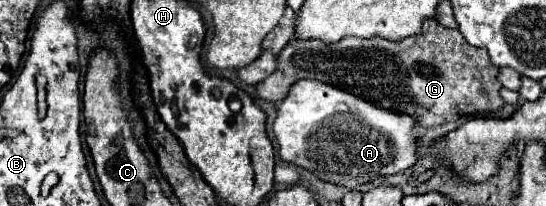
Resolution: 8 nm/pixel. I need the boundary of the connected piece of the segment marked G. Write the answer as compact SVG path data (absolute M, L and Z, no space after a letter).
M429 18L423 24L421 36L411 36L405 40L385 40L379 36L373 38L341 38L337 44L325 44L323 40L291 40L277 58L279 66L273 72L273 76L267 76L263 82L257 84L257 94L263 100L269 100L273 104L279 104L287 94L289 88L301 80L301 78L315 78L325 80L327 84L333 84L337 88L343 88L355 96L361 96L365 100L377 102L383 108L409 114L417 120L419 126L437 126L447 122L457 122L465 116L475 116L479 112L485 112L485 108L493 108L495 112L501 108L501 96L499 96L499 82L497 82L497 68L489 62L489 54L485 48L475 48L471 44L465 44L459 30L451 30L441 26L437 20Z

